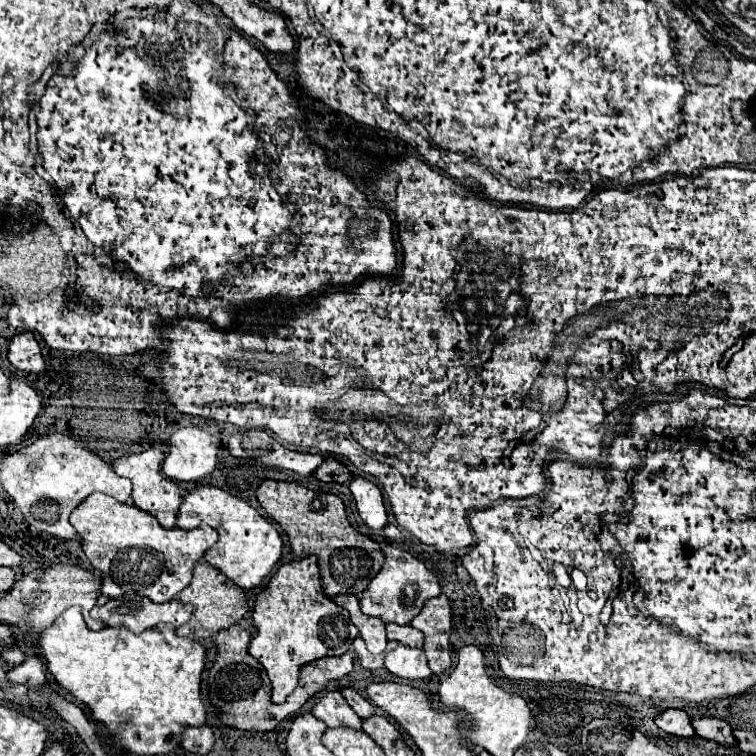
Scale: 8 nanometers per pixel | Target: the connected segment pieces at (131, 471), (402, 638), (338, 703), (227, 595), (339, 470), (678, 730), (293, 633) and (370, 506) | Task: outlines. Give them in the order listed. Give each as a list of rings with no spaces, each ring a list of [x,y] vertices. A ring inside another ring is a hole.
[[[147,449],[143,453],[137,455],[127,455],[127,457],[119,457],[113,461],[113,469],[117,475],[121,477],[129,477],[133,483],[133,503],[139,505],[141,509],[147,509],[151,515],[155,515],[159,519],[159,523],[163,523],[163,527],[177,527],[177,515],[179,515],[179,505],[183,501],[183,495],[177,487],[175,481],[167,479],[161,471],[161,463],[163,463],[163,451],[159,449]]]
[[[387,623],[387,639],[395,639],[403,645],[411,647],[423,647],[423,633],[417,631],[411,625],[397,625],[397,623]]]
[[[329,691],[325,693],[315,705],[313,711],[317,719],[321,719],[327,727],[353,727],[353,729],[361,729],[361,719],[357,717],[357,713],[349,707],[349,703],[345,701],[345,697],[339,691]]]
[[[199,561],[195,563],[195,571],[193,571],[193,579],[191,583],[177,595],[179,601],[183,603],[191,603],[193,605],[193,615],[191,619],[181,625],[177,629],[179,635],[189,637],[189,639],[207,639],[207,637],[215,637],[221,629],[231,627],[233,623],[239,623],[243,619],[243,615],[247,613],[249,605],[245,599],[245,591],[231,583],[231,579],[227,575],[223,575],[221,571],[215,571],[215,567],[211,567],[207,561]]]
[[[325,457],[325,461],[315,469],[313,473],[319,481],[335,481],[335,483],[345,483],[353,479],[353,473],[347,469],[347,465],[343,465],[341,461],[333,459],[333,457]]]
[[[667,709],[655,719],[655,723],[659,725],[659,729],[663,729],[671,735],[677,735],[677,737],[693,737],[695,735],[691,719],[683,709]]]
[[[315,555],[295,559],[277,569],[269,585],[257,595],[253,621],[257,635],[251,639],[249,653],[265,667],[273,685],[275,703],[283,703],[295,691],[301,665],[321,657],[343,655],[359,635],[349,619],[349,611],[323,593],[323,579]]]
[[[355,477],[351,481],[349,489],[355,497],[357,511],[359,511],[361,519],[365,521],[365,525],[371,529],[383,529],[387,525],[389,517],[387,517],[381,489],[373,481],[361,479],[361,477]]]

